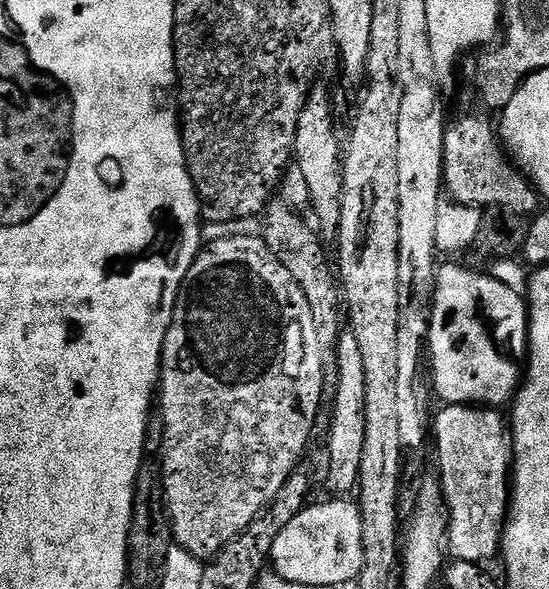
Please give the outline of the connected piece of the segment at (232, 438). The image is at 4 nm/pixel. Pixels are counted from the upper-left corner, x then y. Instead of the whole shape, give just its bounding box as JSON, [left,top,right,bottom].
[160,235,324,562]

